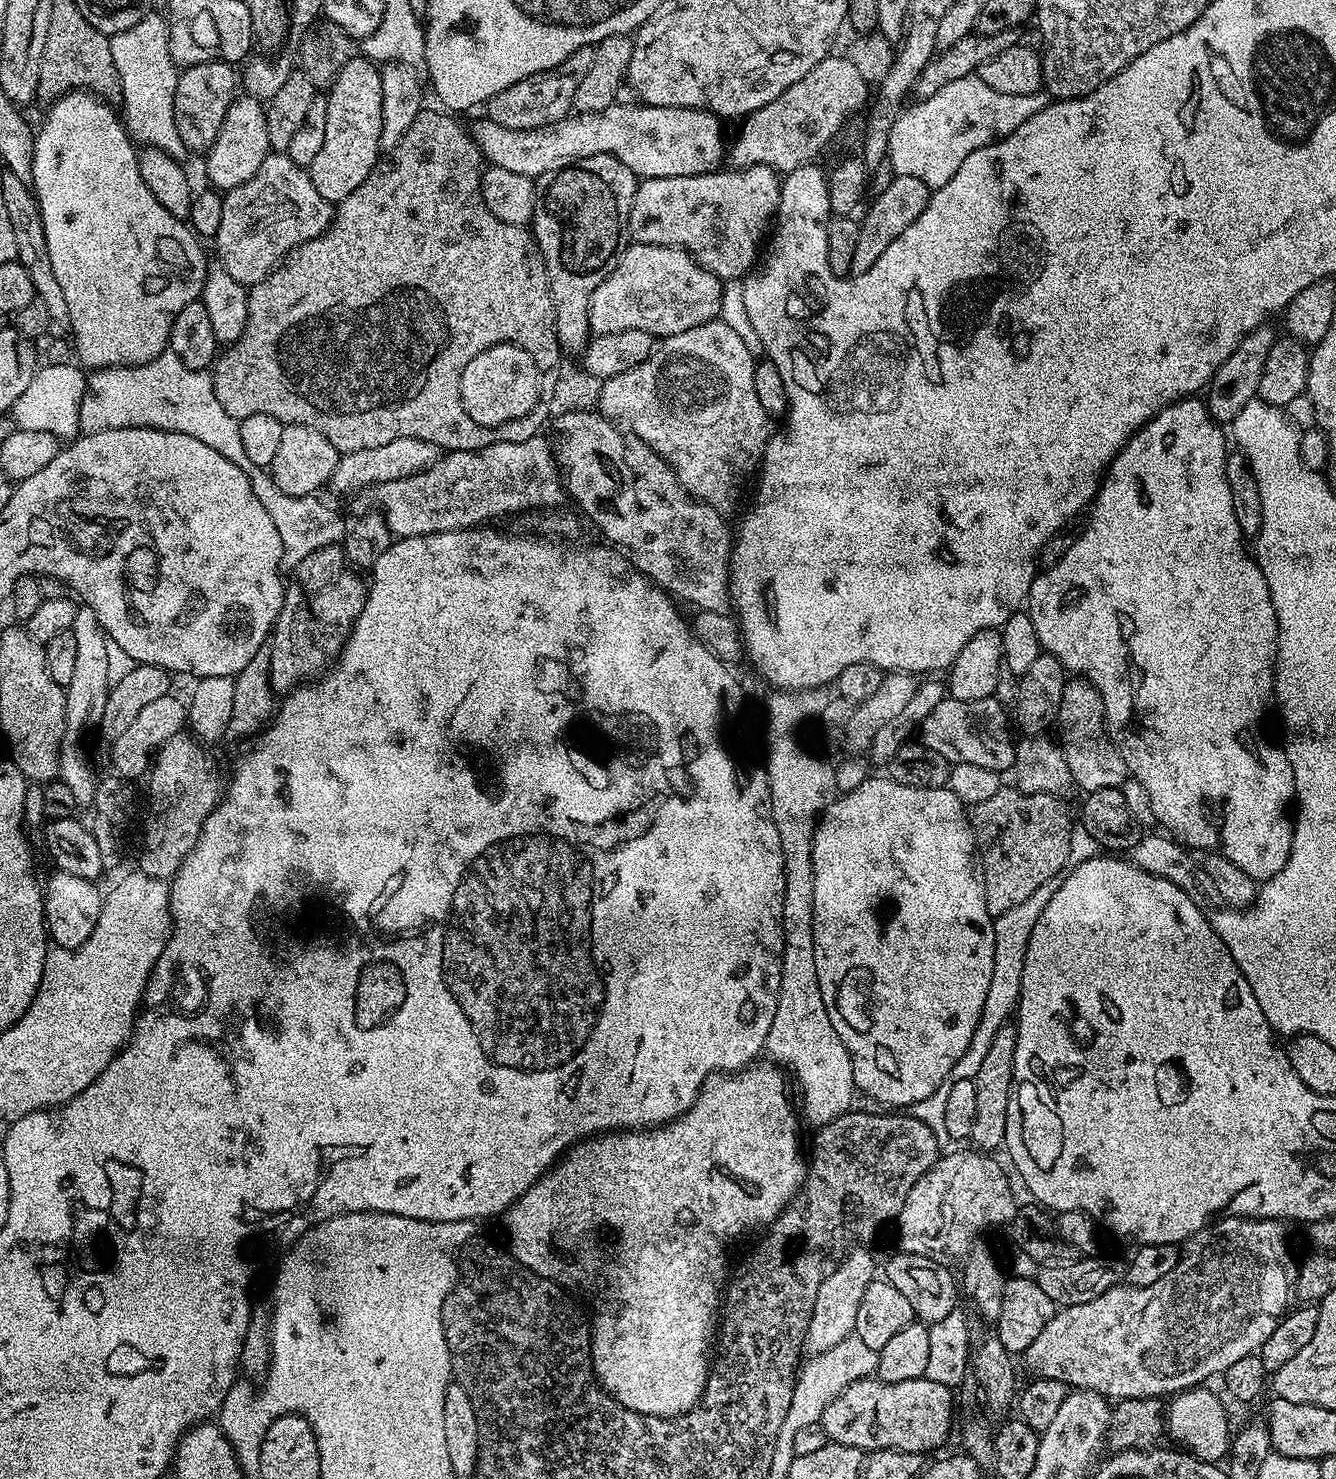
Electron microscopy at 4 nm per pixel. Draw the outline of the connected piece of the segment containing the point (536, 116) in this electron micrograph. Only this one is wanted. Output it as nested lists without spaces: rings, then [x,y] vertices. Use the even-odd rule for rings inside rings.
[[[579,48],[570,54],[570,58],[566,58],[566,62],[549,72],[539,72],[527,76],[525,80],[514,82],[514,86],[494,94],[494,98],[488,100],[487,119],[514,130],[530,130],[558,122],[573,111],[574,90],[578,90],[578,82],[582,82],[586,70],[590,70],[591,61],[592,48]]]

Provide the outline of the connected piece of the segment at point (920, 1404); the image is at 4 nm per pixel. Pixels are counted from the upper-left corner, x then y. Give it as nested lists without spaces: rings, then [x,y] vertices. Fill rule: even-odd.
[[[865,1378],[848,1384],[826,1406],[819,1425],[829,1441],[865,1450],[897,1448],[900,1452],[927,1454],[948,1440],[952,1428],[953,1389],[928,1379],[899,1380],[885,1384],[879,1378]]]

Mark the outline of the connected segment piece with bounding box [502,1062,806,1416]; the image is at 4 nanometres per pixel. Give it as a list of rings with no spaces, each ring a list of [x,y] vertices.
[[[753,1062],[737,1072],[707,1076],[702,1081],[698,1098],[690,1106],[690,1110],[683,1112],[676,1120],[669,1120],[659,1126],[645,1126],[639,1130],[609,1130],[573,1144],[556,1161],[554,1167],[535,1180],[530,1190],[523,1192],[519,1200],[515,1200],[502,1216],[504,1232],[508,1235],[507,1247],[513,1260],[526,1266],[534,1274],[553,1280],[569,1293],[581,1292],[592,1303],[592,1370],[596,1373],[597,1381],[619,1404],[644,1416],[680,1416],[700,1403],[710,1371],[710,1345],[714,1340],[712,1323],[716,1316],[718,1320],[718,1309],[722,1304],[724,1247],[735,1236],[742,1235],[744,1228],[771,1224],[792,1203],[792,1197],[800,1191],[804,1182],[806,1156],[805,1153],[800,1153],[801,1121],[798,1119],[793,1097],[792,1100],[788,1097],[789,1077],[785,1069],[775,1063],[760,1063]]]

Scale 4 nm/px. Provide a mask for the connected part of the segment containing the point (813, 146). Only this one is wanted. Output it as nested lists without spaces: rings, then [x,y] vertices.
[[[828,55],[822,62],[818,62],[810,70],[809,74],[793,86],[787,88],[774,102],[770,102],[764,108],[759,108],[749,116],[743,117],[740,129],[736,132],[736,137],[730,140],[730,160],[732,160],[737,169],[749,168],[755,164],[761,164],[767,168],[776,169],[777,173],[787,174],[792,172],[798,166],[809,163],[816,158],[816,154],[822,151],[834,138],[834,136],[845,127],[848,122],[844,116],[844,72],[850,76],[850,84],[854,84],[854,78],[850,72],[854,64],[846,61],[844,58]]]

